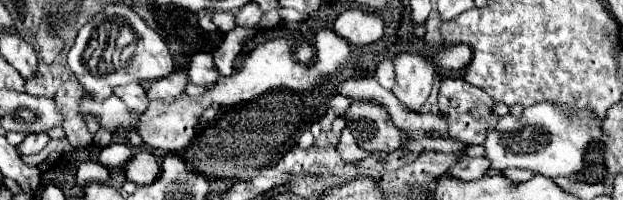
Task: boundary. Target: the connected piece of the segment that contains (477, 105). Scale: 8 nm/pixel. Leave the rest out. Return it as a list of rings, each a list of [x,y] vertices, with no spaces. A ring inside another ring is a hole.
[[[447,77],[439,91],[439,109],[449,121],[451,137],[467,143],[473,143],[473,137],[481,141],[479,133],[485,133],[485,129],[493,127],[499,119],[499,115],[491,111],[493,103],[483,89],[469,85],[465,79]]]

